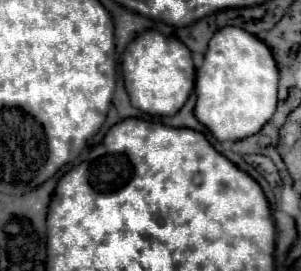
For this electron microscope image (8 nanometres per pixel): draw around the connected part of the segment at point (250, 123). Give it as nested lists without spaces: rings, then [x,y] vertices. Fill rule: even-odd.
[[[226,26],[208,42],[202,66],[196,70],[194,114],[218,142],[236,142],[256,134],[276,112],[278,68],[270,48],[254,34]]]

